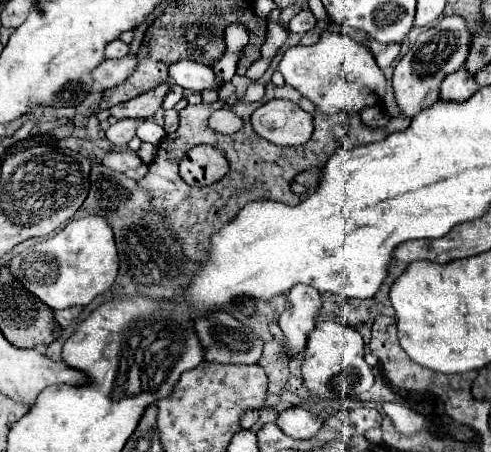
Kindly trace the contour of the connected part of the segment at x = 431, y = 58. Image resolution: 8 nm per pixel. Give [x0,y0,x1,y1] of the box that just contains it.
[393,16,471,118]

